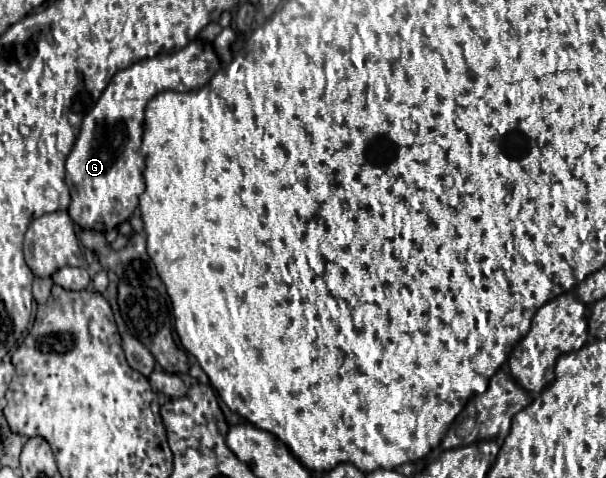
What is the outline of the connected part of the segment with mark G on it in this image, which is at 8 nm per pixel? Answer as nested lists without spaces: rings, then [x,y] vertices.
[[[199,39],[199,47],[197,41],[189,43],[185,49],[177,51],[177,53],[165,53],[165,55],[157,55],[153,59],[143,59],[123,71],[119,71],[111,83],[105,87],[101,99],[97,101],[97,105],[91,109],[89,115],[85,115],[79,137],[75,141],[73,151],[67,157],[65,163],[65,171],[67,171],[67,187],[71,191],[71,205],[69,205],[69,215],[71,219],[81,227],[81,229],[93,229],[93,231],[113,231],[115,227],[119,227],[121,223],[125,223],[131,213],[135,211],[135,207],[139,205],[139,195],[143,193],[143,151],[139,151],[139,143],[143,137],[143,111],[147,101],[165,89],[171,91],[197,91],[201,87],[205,87],[211,77],[221,69],[221,61],[219,55],[215,53],[213,59],[213,45],[205,43]]]

